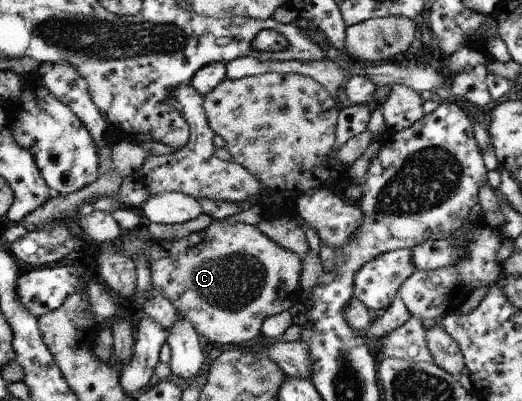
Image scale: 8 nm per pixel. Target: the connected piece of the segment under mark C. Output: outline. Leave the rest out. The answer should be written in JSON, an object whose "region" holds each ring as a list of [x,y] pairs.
{"region":[[[212,220],[205,229],[181,239],[145,238],[145,255],[149,257],[152,286],[170,299],[178,313],[210,342],[221,345],[247,343],[259,335],[267,317],[288,312],[301,300],[299,277],[302,259],[273,243],[251,224]]]}

